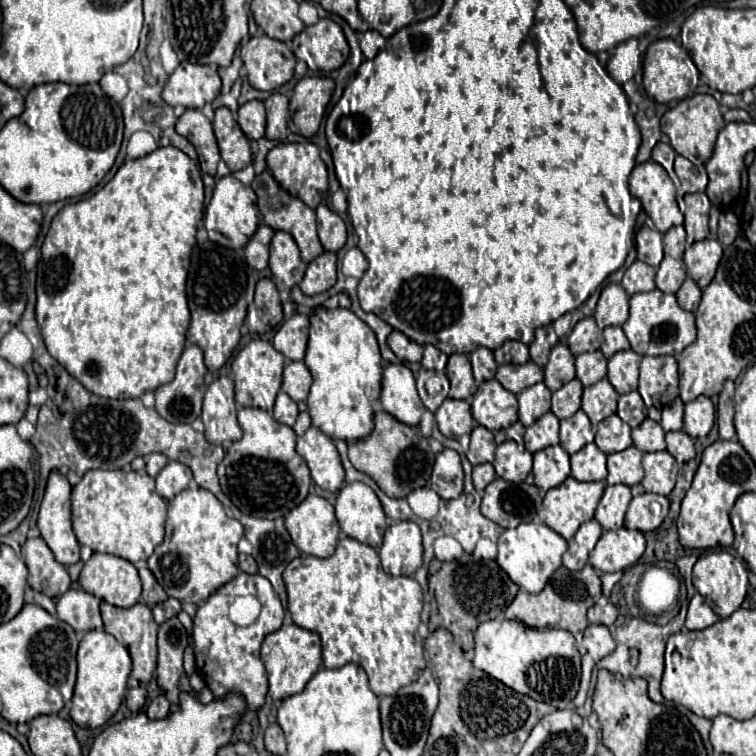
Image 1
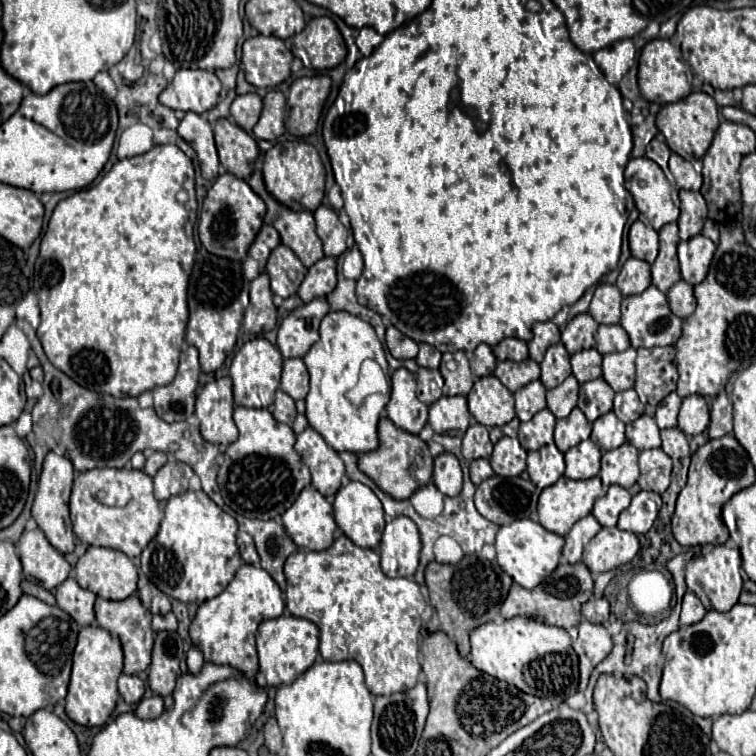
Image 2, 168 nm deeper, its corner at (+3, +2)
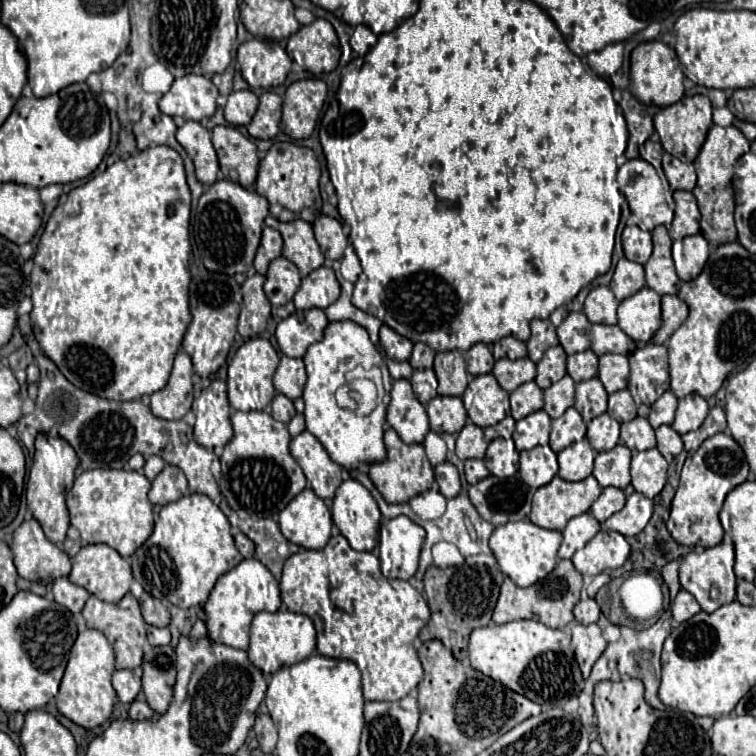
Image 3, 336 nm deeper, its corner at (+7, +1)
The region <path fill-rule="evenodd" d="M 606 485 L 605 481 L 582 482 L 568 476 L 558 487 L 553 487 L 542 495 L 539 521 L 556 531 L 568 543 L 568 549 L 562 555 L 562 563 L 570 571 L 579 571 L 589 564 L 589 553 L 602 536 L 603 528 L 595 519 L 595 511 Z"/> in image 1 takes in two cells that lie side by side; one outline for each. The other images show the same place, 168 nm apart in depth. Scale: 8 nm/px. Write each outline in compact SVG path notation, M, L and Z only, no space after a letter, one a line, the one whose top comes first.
M568 476L558 487L543 493L543 503L538 514L539 521L556 531L566 542L570 541L582 523L595 518L595 511L606 485L605 481L582 482Z
M595 518L582 523L574 537L567 542L568 549L562 555L563 566L570 571L579 571L589 564L589 553L598 544L602 532L603 528Z

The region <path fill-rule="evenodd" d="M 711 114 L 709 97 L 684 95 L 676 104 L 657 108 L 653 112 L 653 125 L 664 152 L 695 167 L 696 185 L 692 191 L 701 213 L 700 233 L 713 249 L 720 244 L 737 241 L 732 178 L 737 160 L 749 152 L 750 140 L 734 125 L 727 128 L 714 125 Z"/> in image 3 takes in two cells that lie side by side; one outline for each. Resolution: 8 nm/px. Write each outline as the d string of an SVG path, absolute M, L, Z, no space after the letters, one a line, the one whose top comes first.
M700 94L684 95L676 104L657 108L653 112L653 125L654 131L659 135L659 143L664 148L664 152L678 160L693 164L707 139L707 133L714 126L711 114L710 98Z
M712 126L707 133L707 139L693 163L696 171L696 185L693 195L699 205L701 213L701 235L707 239L711 249L719 247L720 244L737 241L737 229L734 222L734 190L732 178L734 166L750 149L750 140L743 135L741 130L732 126Z

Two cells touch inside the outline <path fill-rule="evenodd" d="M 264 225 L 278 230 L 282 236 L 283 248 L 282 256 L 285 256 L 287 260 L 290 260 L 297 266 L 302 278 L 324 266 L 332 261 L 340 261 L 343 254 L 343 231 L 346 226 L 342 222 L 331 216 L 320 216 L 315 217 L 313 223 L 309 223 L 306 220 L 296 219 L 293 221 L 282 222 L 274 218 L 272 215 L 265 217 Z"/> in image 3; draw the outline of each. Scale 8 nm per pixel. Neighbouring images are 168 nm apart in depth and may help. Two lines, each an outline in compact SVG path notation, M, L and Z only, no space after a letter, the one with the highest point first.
M331 216L315 217L315 221L312 223L314 228L314 236L319 243L322 256L326 258L328 263L332 261L340 261L343 254L343 231L346 226L342 222Z
M268 215L264 225L280 232L283 240L282 256L297 266L302 278L328 264L315 239L312 223L300 219L282 222Z

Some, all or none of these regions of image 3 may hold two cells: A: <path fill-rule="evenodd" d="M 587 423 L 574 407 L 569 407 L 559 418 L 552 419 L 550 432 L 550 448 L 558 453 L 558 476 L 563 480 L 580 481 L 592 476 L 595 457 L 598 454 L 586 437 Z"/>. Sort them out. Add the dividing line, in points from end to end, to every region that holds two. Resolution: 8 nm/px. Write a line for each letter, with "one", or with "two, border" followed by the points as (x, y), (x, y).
A: two, border (586, 437), (574, 441), (557, 452)

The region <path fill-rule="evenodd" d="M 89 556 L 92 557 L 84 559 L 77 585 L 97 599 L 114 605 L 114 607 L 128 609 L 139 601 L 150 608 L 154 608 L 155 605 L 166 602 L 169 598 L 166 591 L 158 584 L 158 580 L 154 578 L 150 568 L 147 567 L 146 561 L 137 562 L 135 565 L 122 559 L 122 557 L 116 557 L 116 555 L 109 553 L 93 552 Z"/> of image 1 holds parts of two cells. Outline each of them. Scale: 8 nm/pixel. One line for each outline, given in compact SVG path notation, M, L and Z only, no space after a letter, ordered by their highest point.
M93 552L89 556L92 557L84 559L83 569L77 580L78 587L86 593L94 595L97 599L122 609L128 609L141 600L143 585L135 564L109 553Z
M146 561L137 562L136 566L143 585L140 601L150 608L166 602L169 596L161 585L158 584L158 580L154 578L154 574L147 567Z

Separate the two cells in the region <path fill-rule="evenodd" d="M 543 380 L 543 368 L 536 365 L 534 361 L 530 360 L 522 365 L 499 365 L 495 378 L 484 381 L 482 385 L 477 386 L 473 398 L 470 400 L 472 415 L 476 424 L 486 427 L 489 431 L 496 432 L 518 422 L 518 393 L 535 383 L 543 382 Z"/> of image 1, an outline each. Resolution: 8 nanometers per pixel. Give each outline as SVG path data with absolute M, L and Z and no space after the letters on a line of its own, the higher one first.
M530 360L522 365L499 365L495 379L504 389L518 396L518 393L521 393L527 387L543 382L544 373L543 368Z
M495 378L477 386L470 402L476 424L489 431L503 430L518 422L517 396L504 389Z

